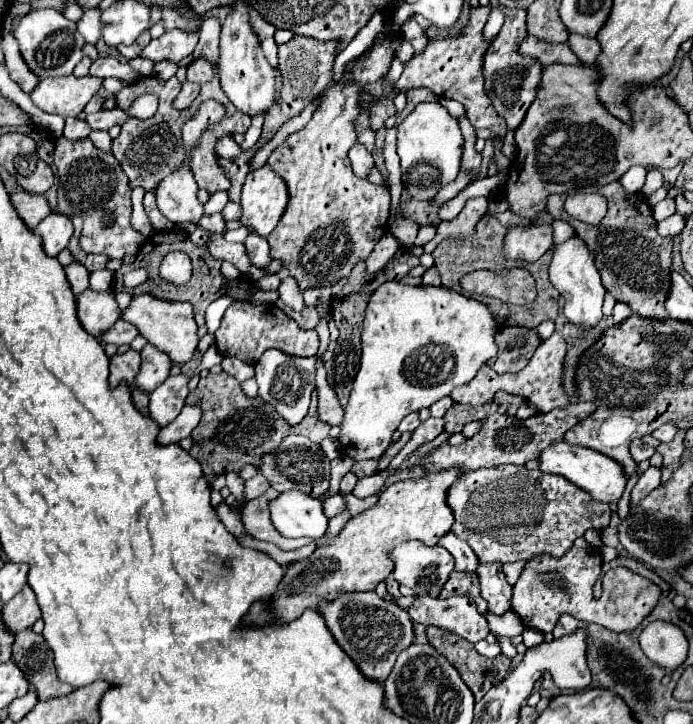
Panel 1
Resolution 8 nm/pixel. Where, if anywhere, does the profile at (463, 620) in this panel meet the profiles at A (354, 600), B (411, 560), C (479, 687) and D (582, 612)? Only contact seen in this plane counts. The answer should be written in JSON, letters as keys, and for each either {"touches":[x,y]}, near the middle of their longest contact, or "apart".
{"A":{"touches":[409,616]},"B":{"touches":[428,595]},"C":{"touches":[439,627]},"D":"apart"}

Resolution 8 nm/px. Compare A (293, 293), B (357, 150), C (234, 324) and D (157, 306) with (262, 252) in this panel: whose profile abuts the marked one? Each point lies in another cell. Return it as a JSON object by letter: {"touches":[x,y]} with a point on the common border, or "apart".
{"A":"apart","B":"apart","C":"apart","D":"apart"}

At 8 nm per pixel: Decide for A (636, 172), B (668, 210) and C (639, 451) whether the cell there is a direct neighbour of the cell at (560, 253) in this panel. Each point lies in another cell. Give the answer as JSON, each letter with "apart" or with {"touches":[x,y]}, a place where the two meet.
{"A":"apart","B":"apart","C":"apart"}

